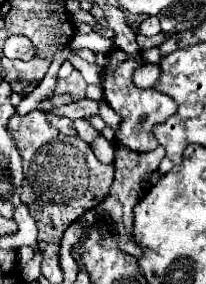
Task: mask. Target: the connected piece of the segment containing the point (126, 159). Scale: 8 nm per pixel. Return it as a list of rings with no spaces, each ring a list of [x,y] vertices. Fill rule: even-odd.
[[[116,146],[114,182],[110,186],[110,194],[104,198],[104,202],[100,202],[100,208],[104,208],[106,220],[110,220],[112,230],[116,234],[120,234],[120,250],[128,252],[128,254],[132,254],[136,258],[144,256],[144,250],[134,240],[134,234],[132,234],[132,210],[138,204],[138,200],[144,196],[144,186],[142,186],[144,184],[144,176],[152,174],[158,168],[158,164],[160,164],[162,158],[164,158],[164,148],[162,146],[158,146],[156,150],[146,152],[146,154],[138,154],[138,152],[132,152],[128,148],[124,148],[124,146]]]

